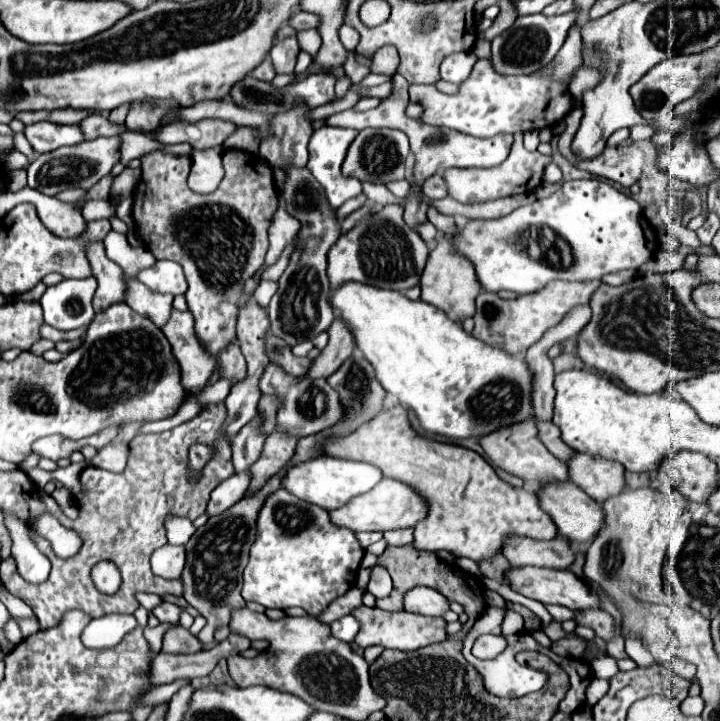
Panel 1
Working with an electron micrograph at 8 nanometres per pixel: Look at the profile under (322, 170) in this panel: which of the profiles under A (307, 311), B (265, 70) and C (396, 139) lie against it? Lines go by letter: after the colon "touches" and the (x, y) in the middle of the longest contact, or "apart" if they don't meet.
A: touches (321, 188)
B: apart
C: touches (343, 161)

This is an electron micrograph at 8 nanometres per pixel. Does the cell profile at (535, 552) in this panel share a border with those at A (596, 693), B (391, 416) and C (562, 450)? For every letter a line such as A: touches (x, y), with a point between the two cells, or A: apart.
A: apart
B: touches (528, 537)
C: apart

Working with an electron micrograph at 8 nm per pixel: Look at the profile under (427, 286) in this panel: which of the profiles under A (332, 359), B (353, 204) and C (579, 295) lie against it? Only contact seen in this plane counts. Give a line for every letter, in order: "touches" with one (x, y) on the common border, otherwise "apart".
A: apart
B: apart
C: touches (475, 306)

